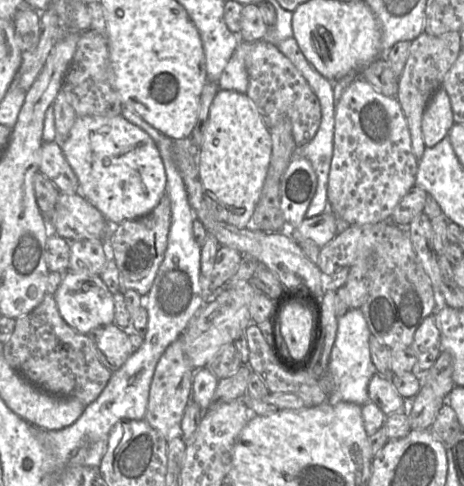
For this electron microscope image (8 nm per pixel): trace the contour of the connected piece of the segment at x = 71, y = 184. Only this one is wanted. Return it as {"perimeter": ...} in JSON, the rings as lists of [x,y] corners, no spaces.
{"perimeter":[[[60,141],[43,142],[39,171],[55,185],[60,193],[79,192],[78,179],[63,154]]]}

